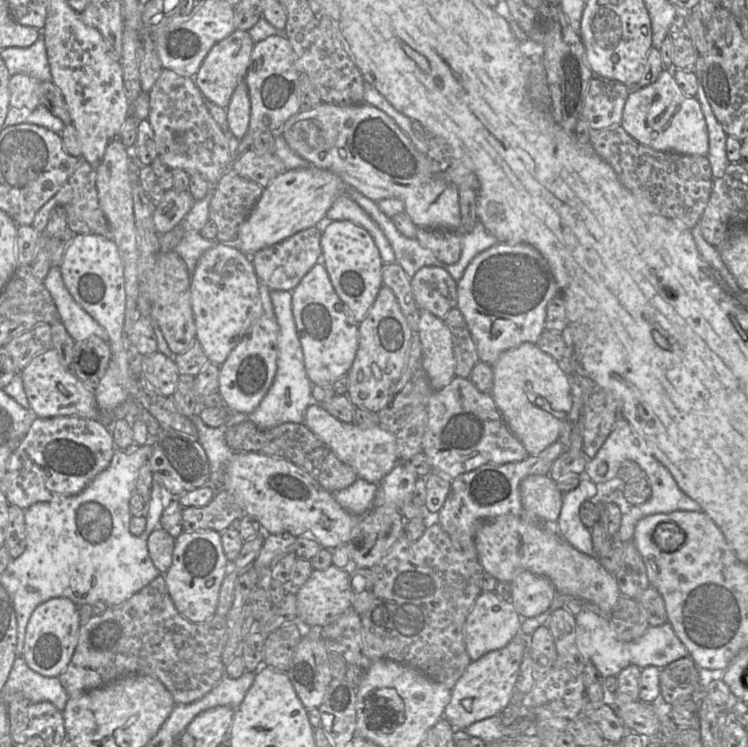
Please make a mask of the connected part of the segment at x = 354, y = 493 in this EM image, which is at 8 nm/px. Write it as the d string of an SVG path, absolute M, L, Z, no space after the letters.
M358 478L351 486L333 494L344 509L357 516L364 516L374 507L378 485Z

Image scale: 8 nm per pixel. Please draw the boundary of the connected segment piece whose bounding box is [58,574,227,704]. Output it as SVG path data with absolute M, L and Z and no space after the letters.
M160 574L128 600L110 605L103 614L92 616L80 626L75 652L58 678L69 697L72 697L126 675L149 675L168 689L175 704L191 703L211 691L225 674L222 650L226 643L226 631L226 617L217 613L202 623L193 623L183 617L170 597L164 574Z

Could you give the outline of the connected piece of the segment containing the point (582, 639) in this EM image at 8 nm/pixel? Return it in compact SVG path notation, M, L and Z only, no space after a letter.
M586 602L585 607L575 615L575 621L576 644L579 652L604 678L617 676L629 665L636 665L641 669L647 666L656 666L661 669L680 658L689 656L687 648L677 637L669 622L650 626L640 638L624 642L617 639L610 617L602 614L589 602Z

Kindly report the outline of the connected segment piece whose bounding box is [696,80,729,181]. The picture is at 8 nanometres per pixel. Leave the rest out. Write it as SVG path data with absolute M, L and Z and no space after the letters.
M698 80L696 97L701 105L701 109L703 111L707 125L709 140L707 156L712 167L714 181L714 179L723 176L726 167L729 164L729 160L727 159L726 154L726 140L728 135L714 115L706 97L703 84L700 80Z

